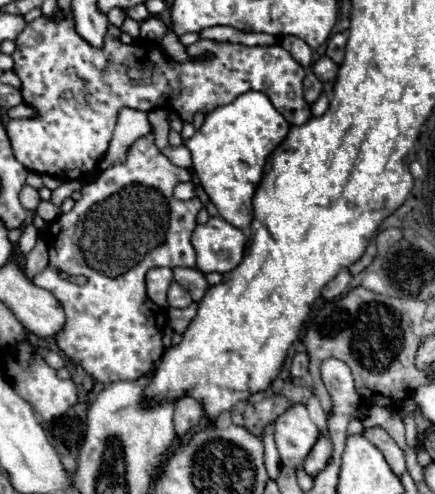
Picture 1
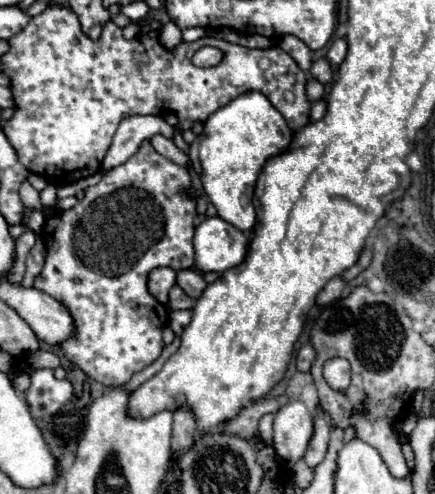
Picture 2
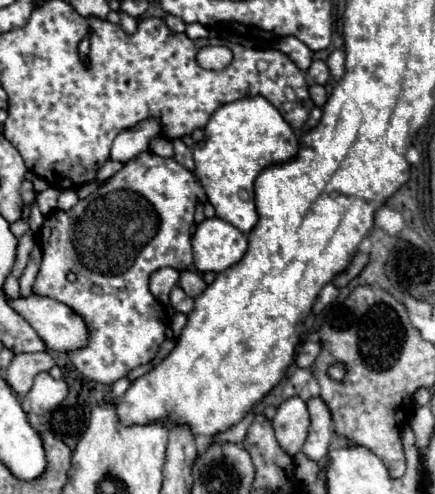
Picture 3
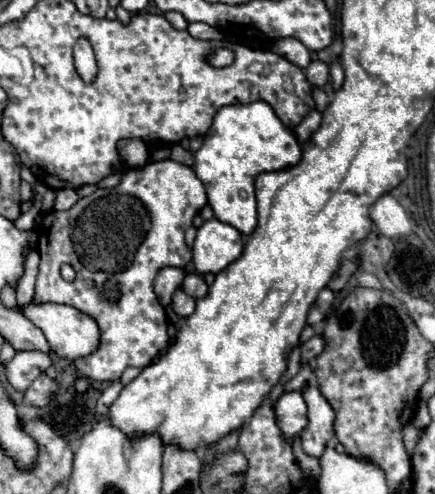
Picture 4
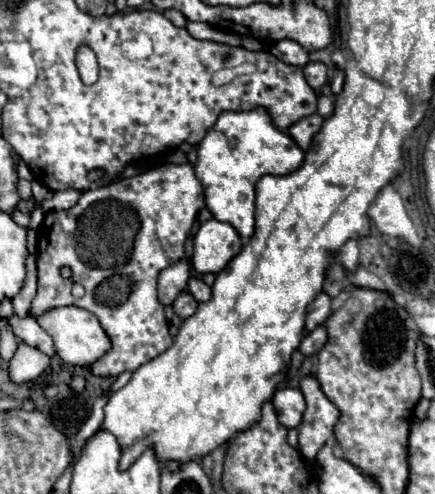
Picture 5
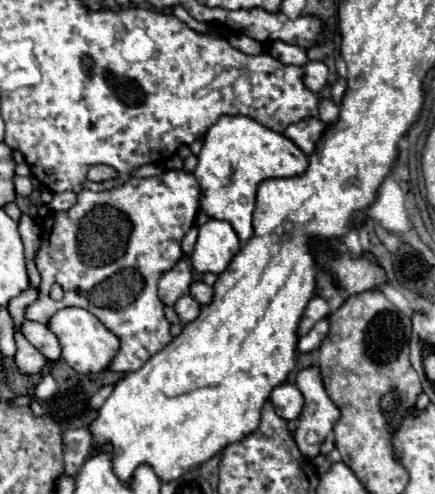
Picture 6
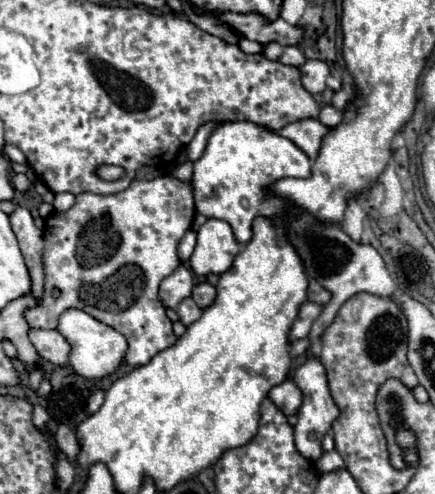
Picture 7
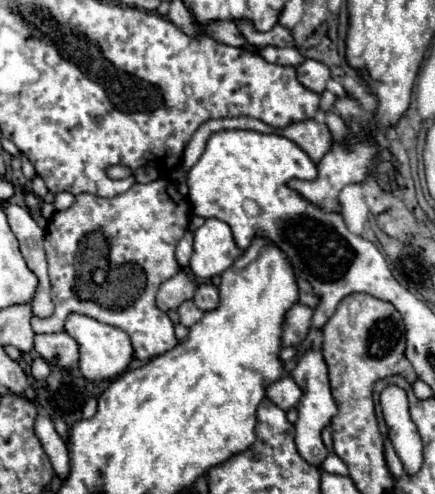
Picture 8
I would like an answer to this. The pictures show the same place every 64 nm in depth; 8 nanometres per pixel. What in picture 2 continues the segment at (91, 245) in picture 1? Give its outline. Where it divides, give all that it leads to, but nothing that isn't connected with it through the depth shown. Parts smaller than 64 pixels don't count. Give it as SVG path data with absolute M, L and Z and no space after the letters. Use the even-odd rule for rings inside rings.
M144 140L138 152L122 166L104 172L96 186L84 190L84 200L66 212L56 212L46 220L44 242L46 242L46 264L42 274L34 280L34 288L50 294L62 302L74 320L72 338L60 344L64 356L80 366L92 380L104 386L126 384L132 374L150 366L162 352L162 328L164 316L160 314L160 304L150 296L146 280L150 270L158 266L168 268L192 268L194 266L194 216L196 198L186 198L184 192L190 190L190 172L158 154L150 140ZM130 190L132 200L112 200L118 192Z

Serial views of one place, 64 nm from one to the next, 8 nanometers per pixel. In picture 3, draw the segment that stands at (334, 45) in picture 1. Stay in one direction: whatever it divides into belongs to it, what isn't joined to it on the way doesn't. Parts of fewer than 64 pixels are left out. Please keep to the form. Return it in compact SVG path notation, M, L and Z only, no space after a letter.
M342 48L332 50L326 62L328 62L328 68L330 68L330 72L332 72L332 78L334 78L334 80L340 80L342 74L344 74L344 50L342 50Z

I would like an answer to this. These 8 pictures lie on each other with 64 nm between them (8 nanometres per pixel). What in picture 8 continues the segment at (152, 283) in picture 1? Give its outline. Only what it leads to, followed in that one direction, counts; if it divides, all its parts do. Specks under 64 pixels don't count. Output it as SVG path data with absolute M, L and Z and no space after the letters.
M180 270L176 276L168 278L164 284L160 284L160 290L156 296L158 308L164 312L176 310L182 302L186 302L194 296L194 290L196 290L196 284L192 282L192 278L184 270Z

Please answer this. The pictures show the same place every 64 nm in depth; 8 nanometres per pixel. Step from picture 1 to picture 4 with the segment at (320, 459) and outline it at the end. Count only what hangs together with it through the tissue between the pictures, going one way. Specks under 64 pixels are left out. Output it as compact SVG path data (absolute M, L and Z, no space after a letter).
M304 388L304 400L308 404L308 426L302 432L302 448L308 456L320 458L326 442L334 436L334 410L328 404L328 400L324 400L324 396L320 394L318 388Z

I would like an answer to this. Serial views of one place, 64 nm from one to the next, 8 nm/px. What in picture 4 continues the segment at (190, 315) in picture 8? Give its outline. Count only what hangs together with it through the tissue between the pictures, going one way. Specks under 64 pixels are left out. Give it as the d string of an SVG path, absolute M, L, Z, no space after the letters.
M178 288L178 290L174 292L174 296L172 296L172 308L174 308L174 312L176 312L178 316L186 318L186 316L190 316L190 314L194 312L196 300L194 300L192 296L184 294L184 292Z

